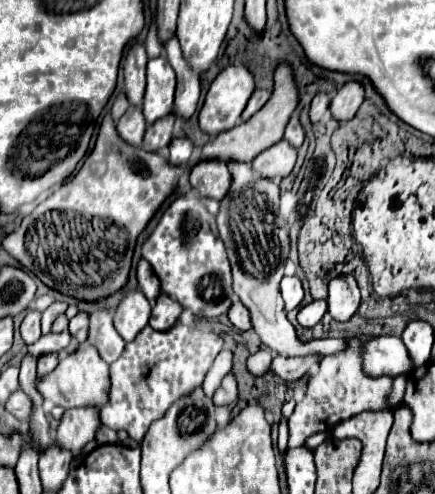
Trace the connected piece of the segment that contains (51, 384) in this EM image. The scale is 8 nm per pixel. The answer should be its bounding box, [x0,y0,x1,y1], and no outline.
[36,344,108,410]

